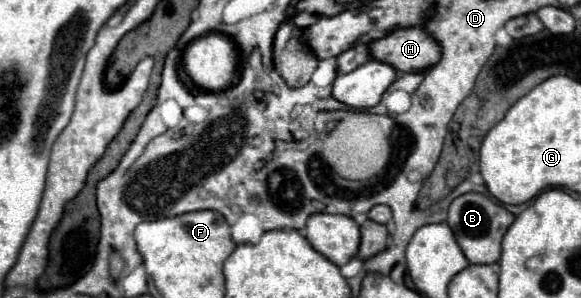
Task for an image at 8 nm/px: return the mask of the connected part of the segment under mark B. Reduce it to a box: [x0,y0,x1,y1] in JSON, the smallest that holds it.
[447,192,513,264]

